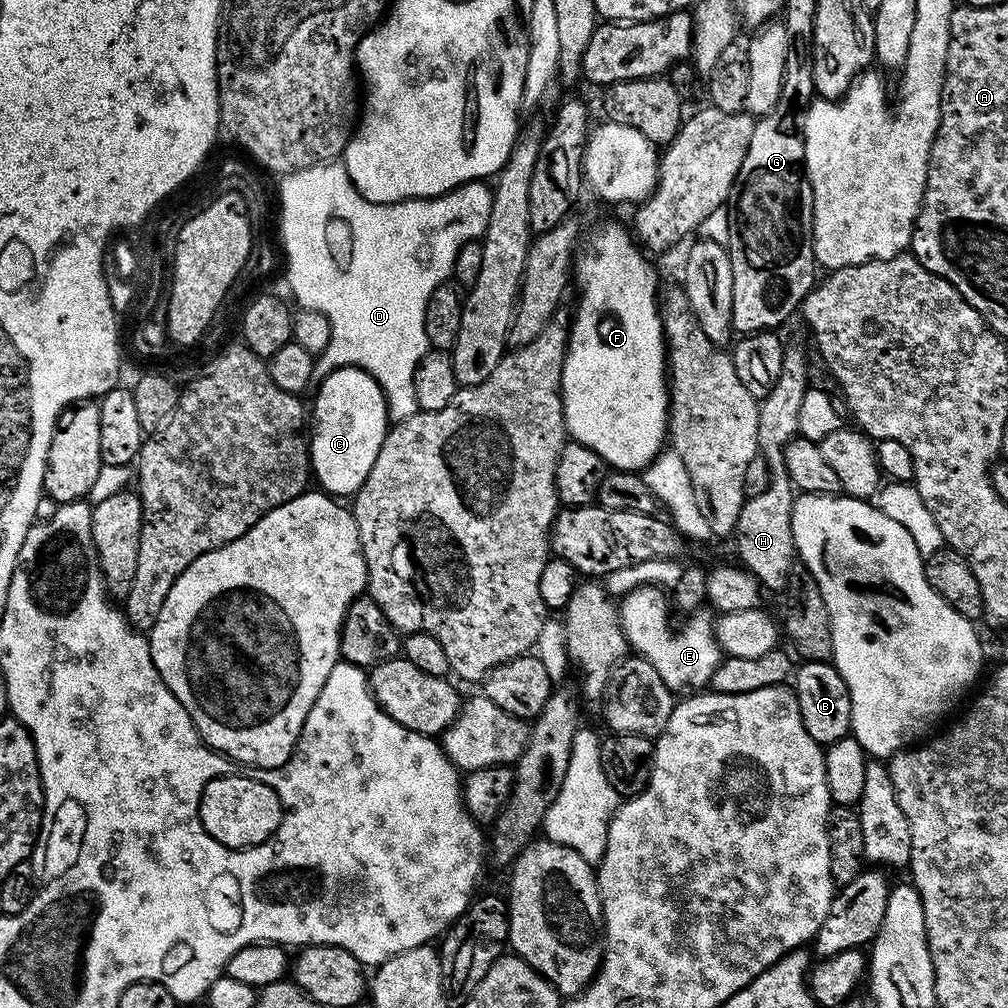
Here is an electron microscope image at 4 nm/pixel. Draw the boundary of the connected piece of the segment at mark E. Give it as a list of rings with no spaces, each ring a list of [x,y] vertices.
[[[643,586],[634,589],[619,601],[620,625],[628,639],[628,647],[633,653],[650,662],[662,682],[673,693],[684,694],[689,690],[704,690],[711,685],[712,674],[722,659],[722,649],[716,640],[716,626],[711,611],[697,610],[677,632],[672,632],[668,621],[670,600],[665,589],[660,586]]]

